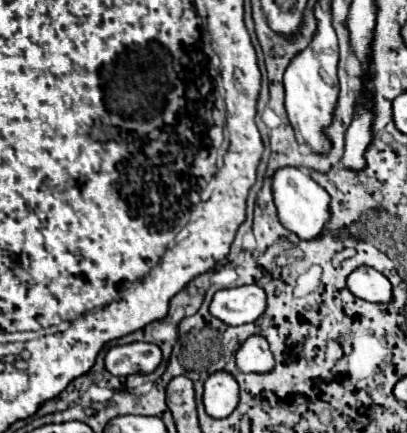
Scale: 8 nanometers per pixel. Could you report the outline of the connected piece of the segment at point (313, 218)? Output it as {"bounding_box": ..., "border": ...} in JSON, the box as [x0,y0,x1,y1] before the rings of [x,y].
{"bounding_box":[272,168,330,240],"border":[[[300,168],[276,170],[272,192],[274,192],[276,208],[278,208],[278,218],[284,228],[294,232],[302,240],[320,238],[330,218],[330,194],[318,182],[314,182],[308,172],[302,172]]]}

